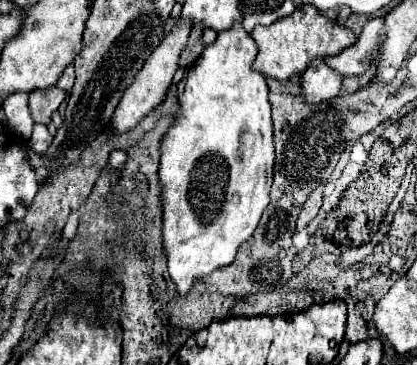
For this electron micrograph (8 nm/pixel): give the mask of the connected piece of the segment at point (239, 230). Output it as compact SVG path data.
M232 26L232 30L220 32L216 42L204 48L200 58L188 68L184 82L178 84L182 116L176 118L162 140L158 174L162 184L168 272L180 294L186 294L196 278L208 276L234 260L238 246L252 238L270 200L268 192L274 176L272 118L266 76L252 70L256 54L258 46L254 38L242 26Z

